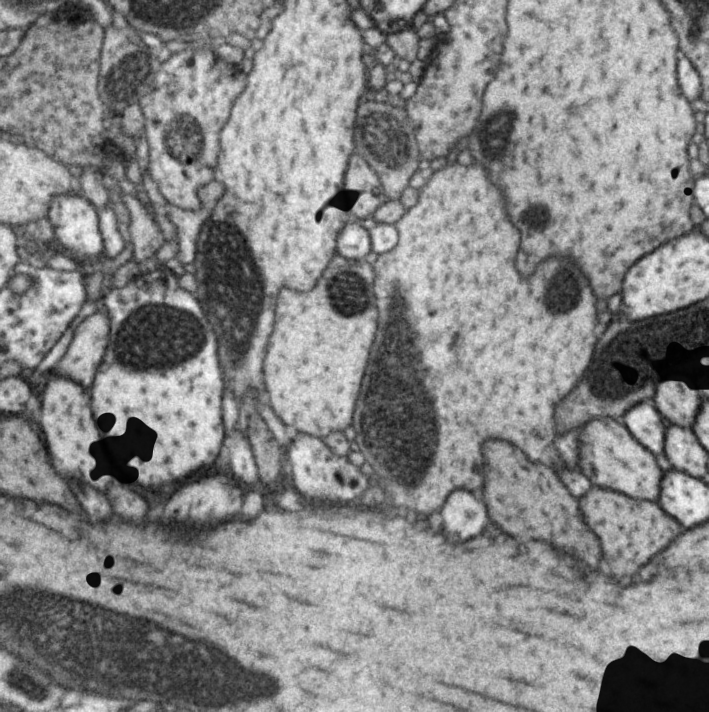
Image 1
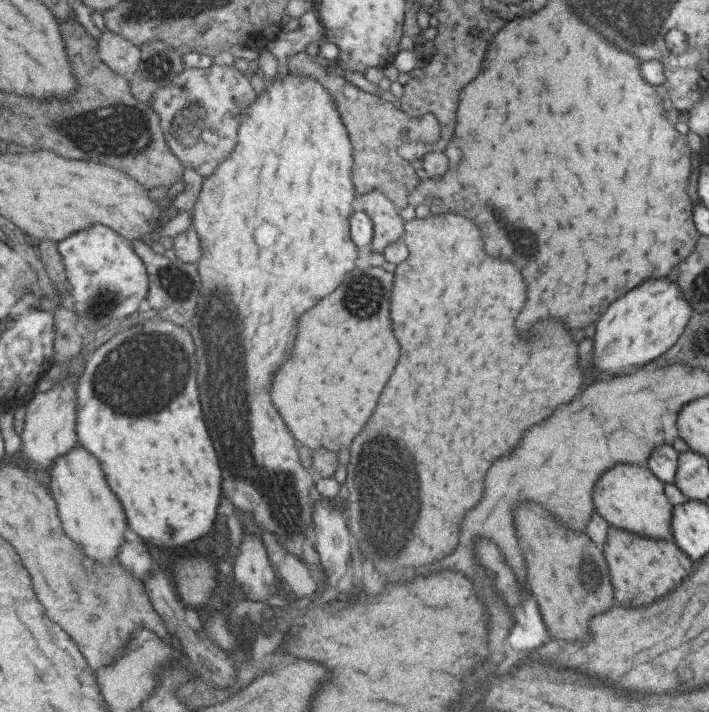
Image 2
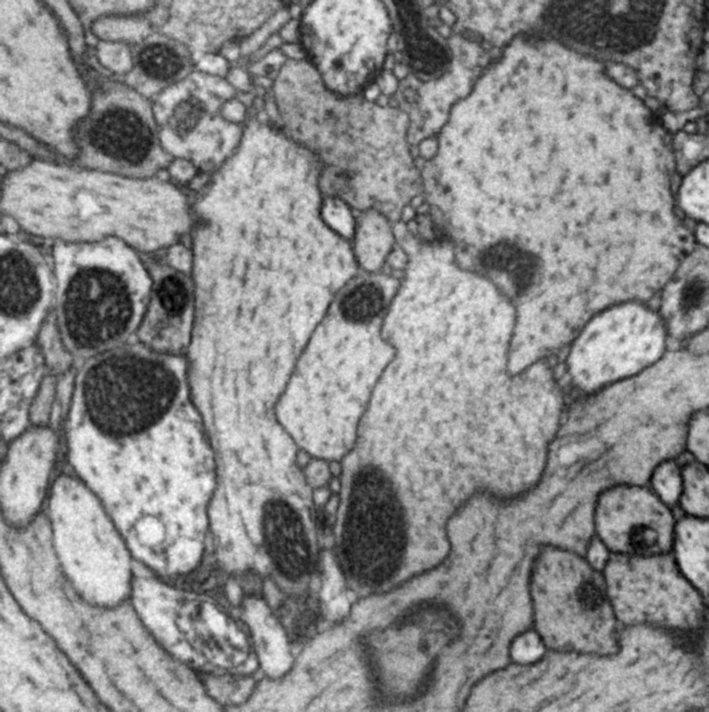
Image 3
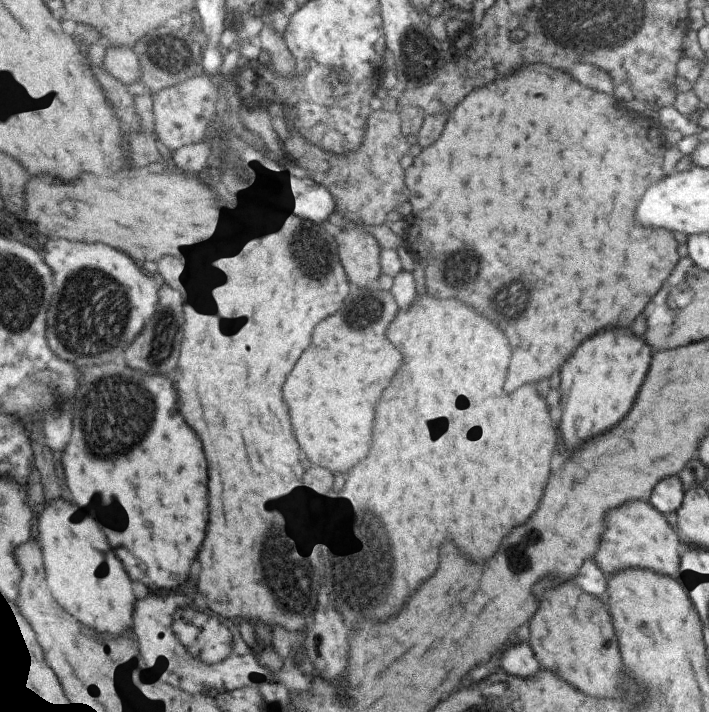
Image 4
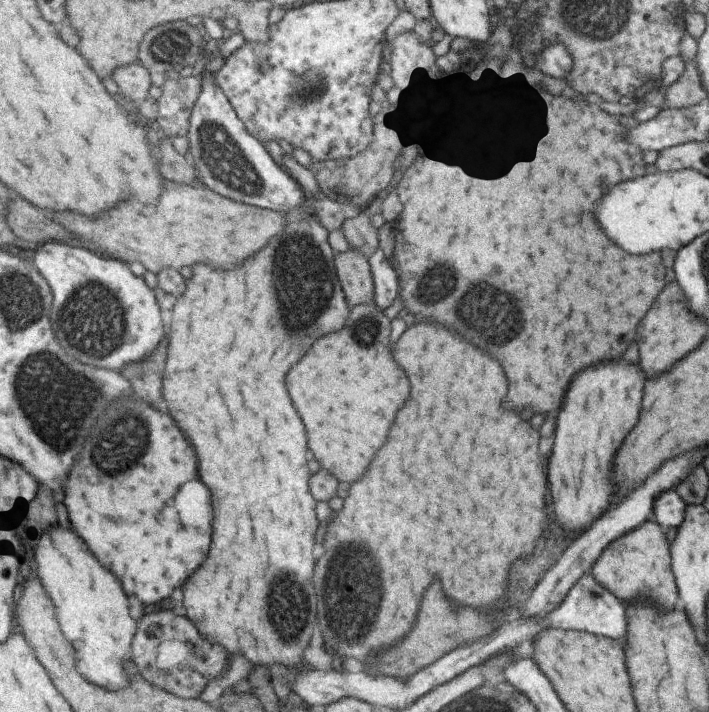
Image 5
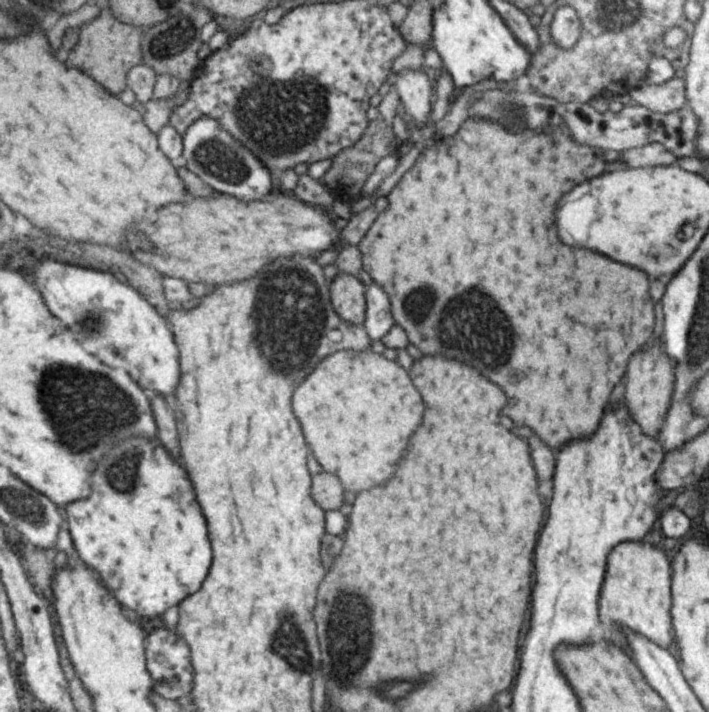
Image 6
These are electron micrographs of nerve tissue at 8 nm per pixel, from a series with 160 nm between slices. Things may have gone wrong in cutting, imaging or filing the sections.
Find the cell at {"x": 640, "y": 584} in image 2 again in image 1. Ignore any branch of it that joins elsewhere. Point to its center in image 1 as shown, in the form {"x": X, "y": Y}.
{"x": 630, "y": 532}

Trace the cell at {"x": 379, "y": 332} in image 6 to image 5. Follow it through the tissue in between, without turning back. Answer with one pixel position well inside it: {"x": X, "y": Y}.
{"x": 386, "y": 285}

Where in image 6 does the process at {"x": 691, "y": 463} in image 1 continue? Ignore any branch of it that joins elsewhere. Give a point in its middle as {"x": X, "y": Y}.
{"x": 707, "y": 648}

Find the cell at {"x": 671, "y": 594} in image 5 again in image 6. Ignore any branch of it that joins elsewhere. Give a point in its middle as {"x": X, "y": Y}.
{"x": 636, "y": 592}

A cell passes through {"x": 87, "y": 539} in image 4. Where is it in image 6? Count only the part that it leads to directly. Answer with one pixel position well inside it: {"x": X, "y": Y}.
{"x": 107, "y": 650}

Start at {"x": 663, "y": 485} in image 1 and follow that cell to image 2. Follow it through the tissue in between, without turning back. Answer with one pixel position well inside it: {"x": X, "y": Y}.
{"x": 696, "y": 528}

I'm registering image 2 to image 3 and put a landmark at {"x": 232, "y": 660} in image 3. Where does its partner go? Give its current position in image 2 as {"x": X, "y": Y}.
{"x": 232, "y": 660}

